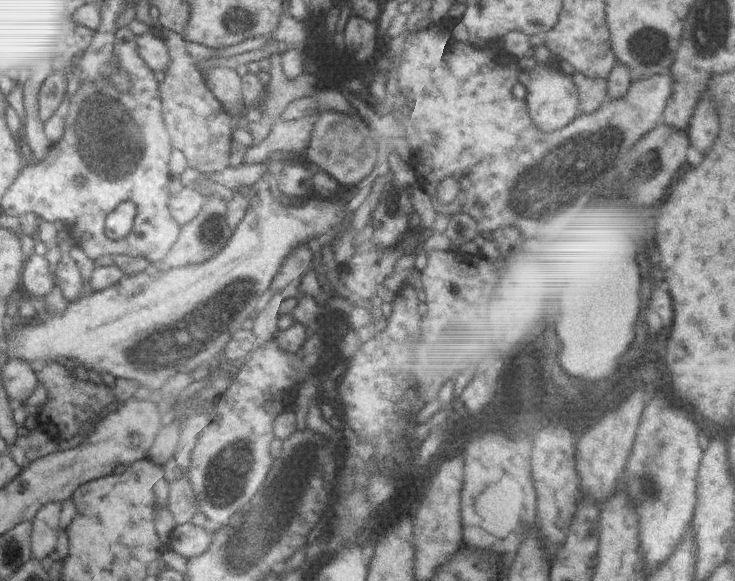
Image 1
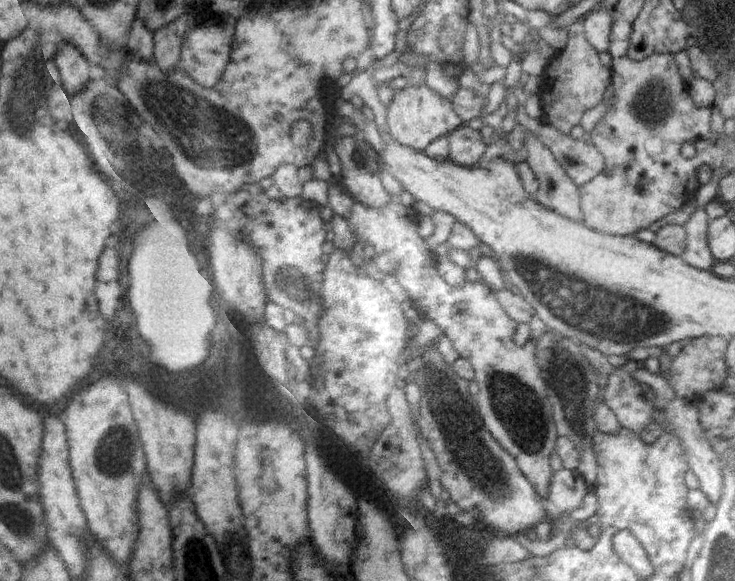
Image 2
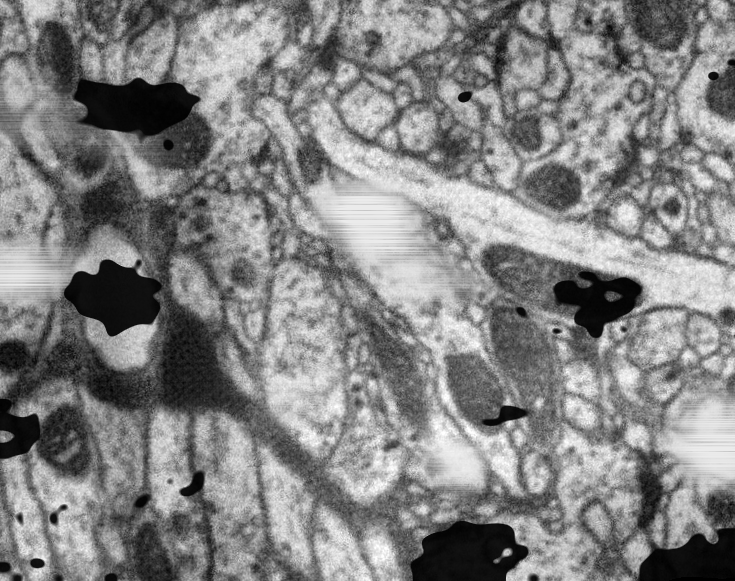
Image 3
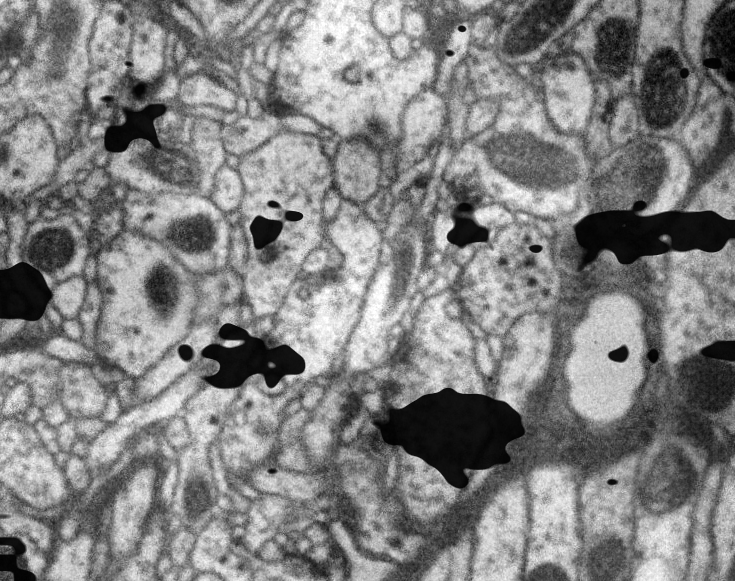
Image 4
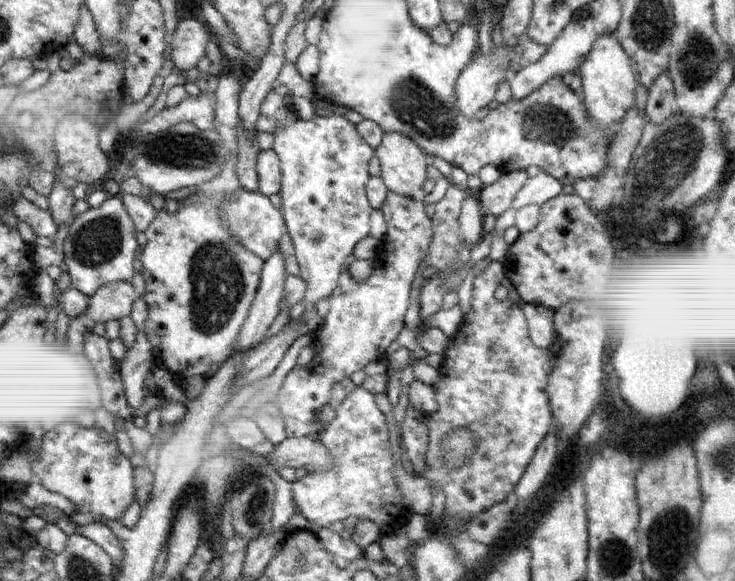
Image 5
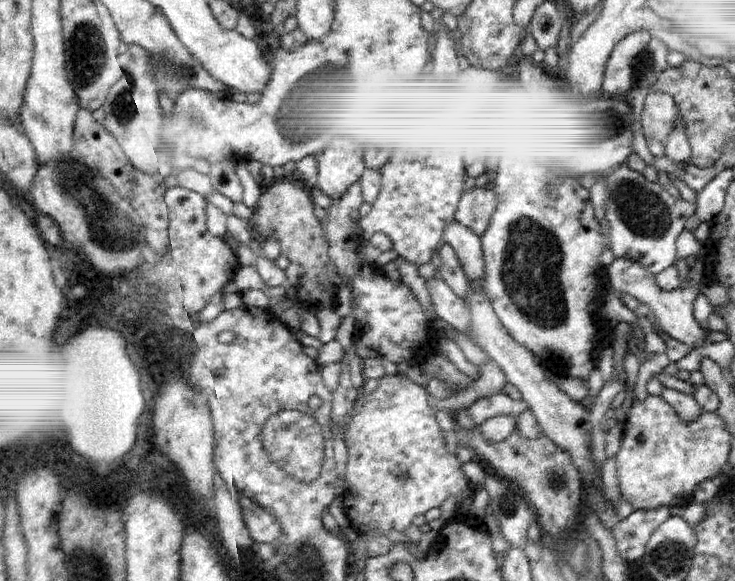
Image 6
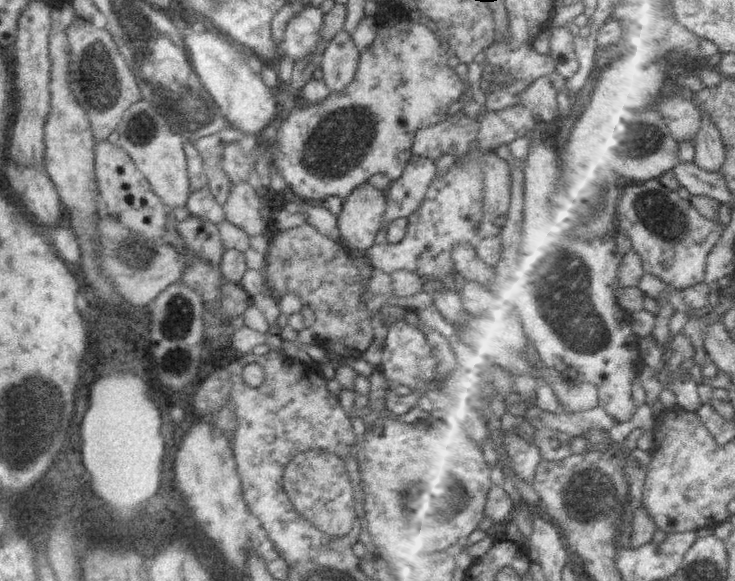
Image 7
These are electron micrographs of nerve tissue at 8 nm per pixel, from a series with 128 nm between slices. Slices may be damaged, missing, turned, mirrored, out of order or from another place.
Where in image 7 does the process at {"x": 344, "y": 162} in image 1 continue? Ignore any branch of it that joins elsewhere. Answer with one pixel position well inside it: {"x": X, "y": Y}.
{"x": 360, "y": 219}

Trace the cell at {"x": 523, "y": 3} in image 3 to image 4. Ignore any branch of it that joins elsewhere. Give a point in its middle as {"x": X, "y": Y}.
{"x": 197, "y": 89}

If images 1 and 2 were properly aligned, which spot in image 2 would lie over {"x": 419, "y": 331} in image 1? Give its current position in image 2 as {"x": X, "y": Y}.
{"x": 333, "y": 275}

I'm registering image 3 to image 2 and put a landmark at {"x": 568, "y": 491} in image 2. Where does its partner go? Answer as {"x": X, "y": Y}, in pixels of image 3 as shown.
{"x": 534, "y": 468}

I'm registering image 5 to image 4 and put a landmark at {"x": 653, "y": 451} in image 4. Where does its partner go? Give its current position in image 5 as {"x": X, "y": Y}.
{"x": 708, "y": 415}

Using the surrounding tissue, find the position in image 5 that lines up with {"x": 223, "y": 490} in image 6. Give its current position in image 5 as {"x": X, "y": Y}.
{"x": 540, "y": 473}

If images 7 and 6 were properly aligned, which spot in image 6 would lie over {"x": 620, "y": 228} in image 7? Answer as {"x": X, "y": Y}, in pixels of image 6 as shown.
{"x": 587, "y": 210}

